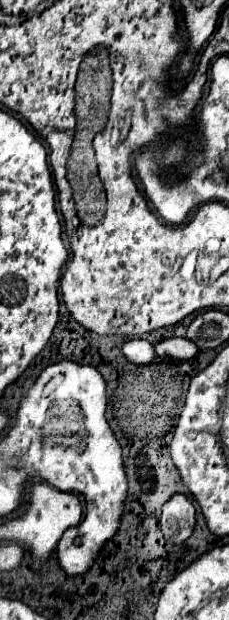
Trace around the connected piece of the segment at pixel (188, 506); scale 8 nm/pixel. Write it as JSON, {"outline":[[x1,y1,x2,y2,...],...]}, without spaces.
{"outline":[[173,494,163,504,161,530,173,544,183,544,195,526,195,506,187,494]]}

